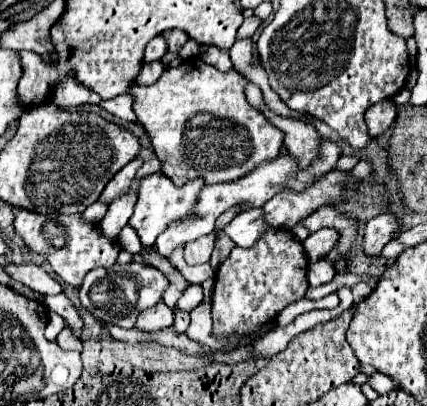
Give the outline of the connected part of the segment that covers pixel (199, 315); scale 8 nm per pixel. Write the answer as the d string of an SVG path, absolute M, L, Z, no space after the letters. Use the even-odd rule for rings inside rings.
M214 281L210 283L202 283L204 287L204 301L192 311L192 321L190 321L190 327L188 327L188 337L192 341L198 341L202 343L204 347L208 347L210 351L218 349L216 339L212 337L212 319L210 319L210 295L212 295L212 287L214 287Z

